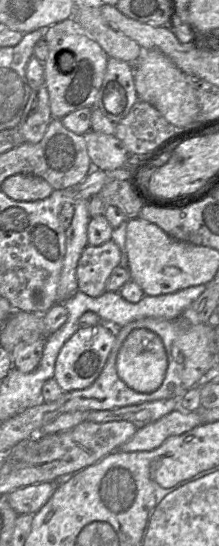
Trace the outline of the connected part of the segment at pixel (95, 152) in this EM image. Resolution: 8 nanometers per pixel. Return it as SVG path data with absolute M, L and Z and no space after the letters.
M90 130L84 136L94 168L109 171L125 166L129 153L115 135Z

